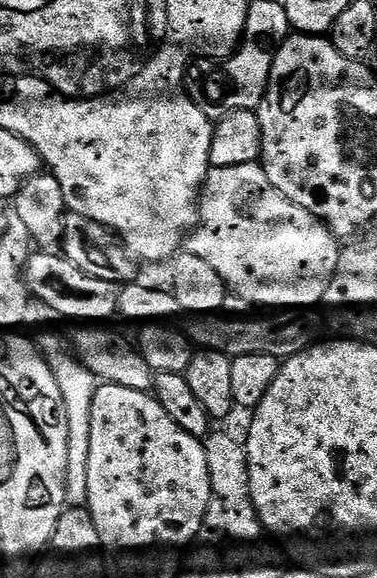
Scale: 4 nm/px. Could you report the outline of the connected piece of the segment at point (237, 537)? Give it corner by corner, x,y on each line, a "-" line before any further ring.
217,432
207,434
204,445
212,484
210,511
206,513
205,529
219,530
224,537
231,538
234,542
256,541
261,534
264,534
264,527
252,504
245,445
239,439
237,442
230,434
217,434

